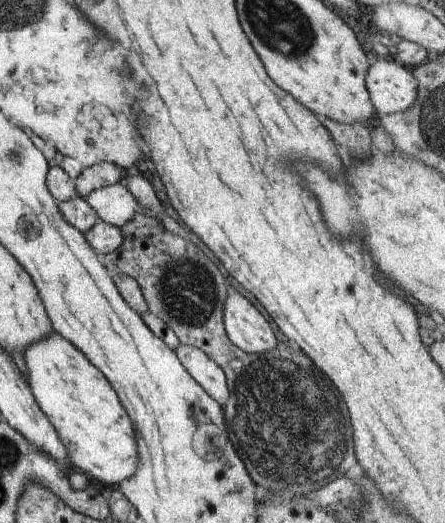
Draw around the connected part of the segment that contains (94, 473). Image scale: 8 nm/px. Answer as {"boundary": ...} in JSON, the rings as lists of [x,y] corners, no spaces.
{"boundary":[[[57,332],[29,344],[24,358],[31,394],[65,444],[73,469],[110,488],[131,476],[139,460],[137,436],[117,391],[103,372]]]}

